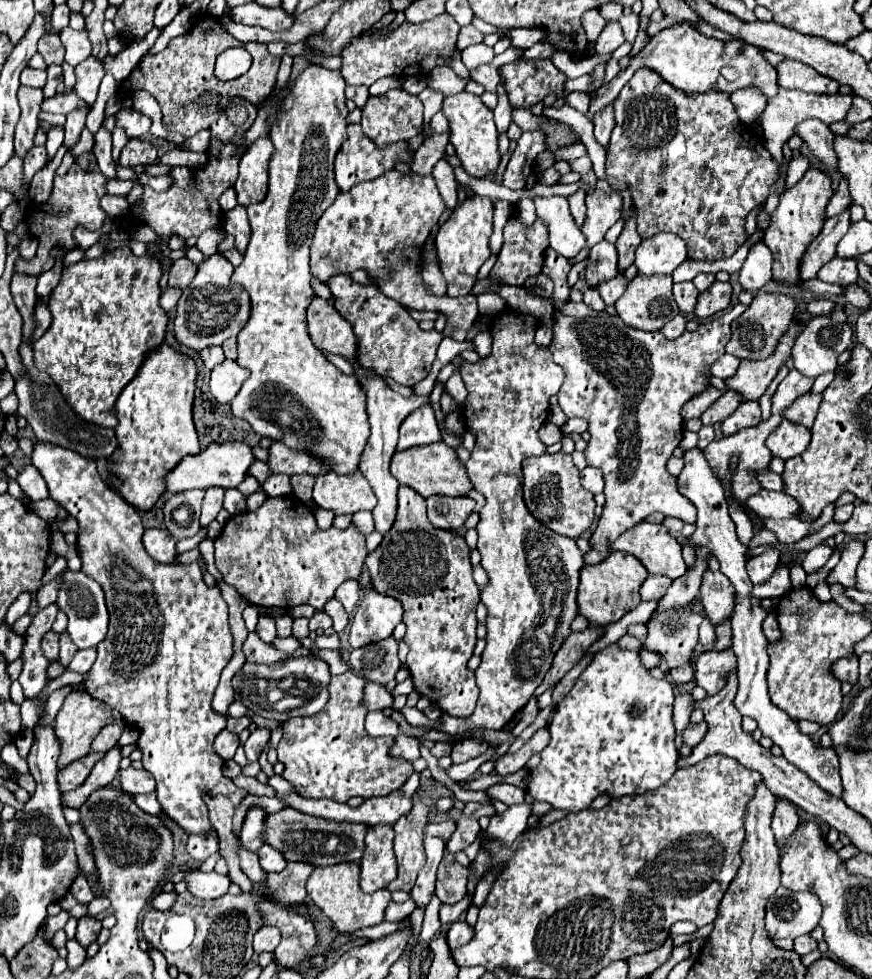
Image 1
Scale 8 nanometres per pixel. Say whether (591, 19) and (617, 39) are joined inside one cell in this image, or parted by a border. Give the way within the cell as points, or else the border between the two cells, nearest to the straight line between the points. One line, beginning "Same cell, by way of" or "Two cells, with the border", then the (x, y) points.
Two cells, with the border (592, 46), (596, 43), (596, 40), (602, 35), (603, 29), (605, 29), (605, 27), (608, 25), (608, 21)

